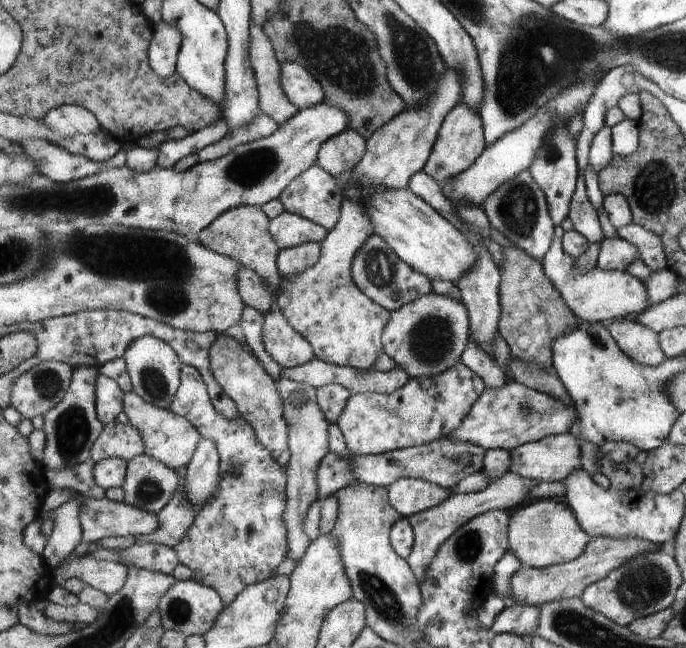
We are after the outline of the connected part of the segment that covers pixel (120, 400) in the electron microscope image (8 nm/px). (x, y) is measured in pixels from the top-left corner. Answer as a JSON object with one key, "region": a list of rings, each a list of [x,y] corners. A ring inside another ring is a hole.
{"region":[[[97,376],[97,412],[104,425],[117,420],[117,416],[125,410],[125,392],[115,380],[104,376]]]}

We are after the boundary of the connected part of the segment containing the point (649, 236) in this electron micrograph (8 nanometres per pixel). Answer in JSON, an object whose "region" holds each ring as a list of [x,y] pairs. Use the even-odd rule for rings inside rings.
{"region":[[[633,223],[617,228],[616,232],[620,238],[639,248],[642,259],[651,270],[657,272],[665,270],[665,248],[663,248],[663,242],[659,236],[653,234],[651,230],[645,230],[642,226]]]}

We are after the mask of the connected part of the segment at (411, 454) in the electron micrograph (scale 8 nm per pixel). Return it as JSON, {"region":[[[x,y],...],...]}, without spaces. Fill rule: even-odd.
{"region":[[[337,423],[330,424],[329,434],[330,452],[349,458],[351,464],[353,464],[353,474],[355,474],[362,483],[368,485],[388,487],[402,478],[414,478],[437,483],[451,490],[466,476],[482,473],[485,468],[485,466],[483,466],[485,449],[476,444],[469,444],[469,442],[457,440],[457,438],[445,437],[431,444],[395,450],[395,452],[381,454],[381,456],[355,456],[355,454],[351,454],[351,450],[347,448],[345,435]]]}

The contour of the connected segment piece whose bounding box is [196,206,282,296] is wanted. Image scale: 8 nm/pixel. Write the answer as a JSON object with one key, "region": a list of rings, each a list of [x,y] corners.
{"region":[[[240,206],[219,216],[211,226],[205,228],[203,232],[199,232],[199,236],[196,238],[209,250],[239,260],[241,265],[254,270],[259,276],[263,276],[269,282],[269,288],[273,288],[273,292],[277,296],[282,280],[278,263],[281,250],[277,246],[276,240],[273,240],[270,231],[271,223],[272,220],[263,212],[262,206]]]}

